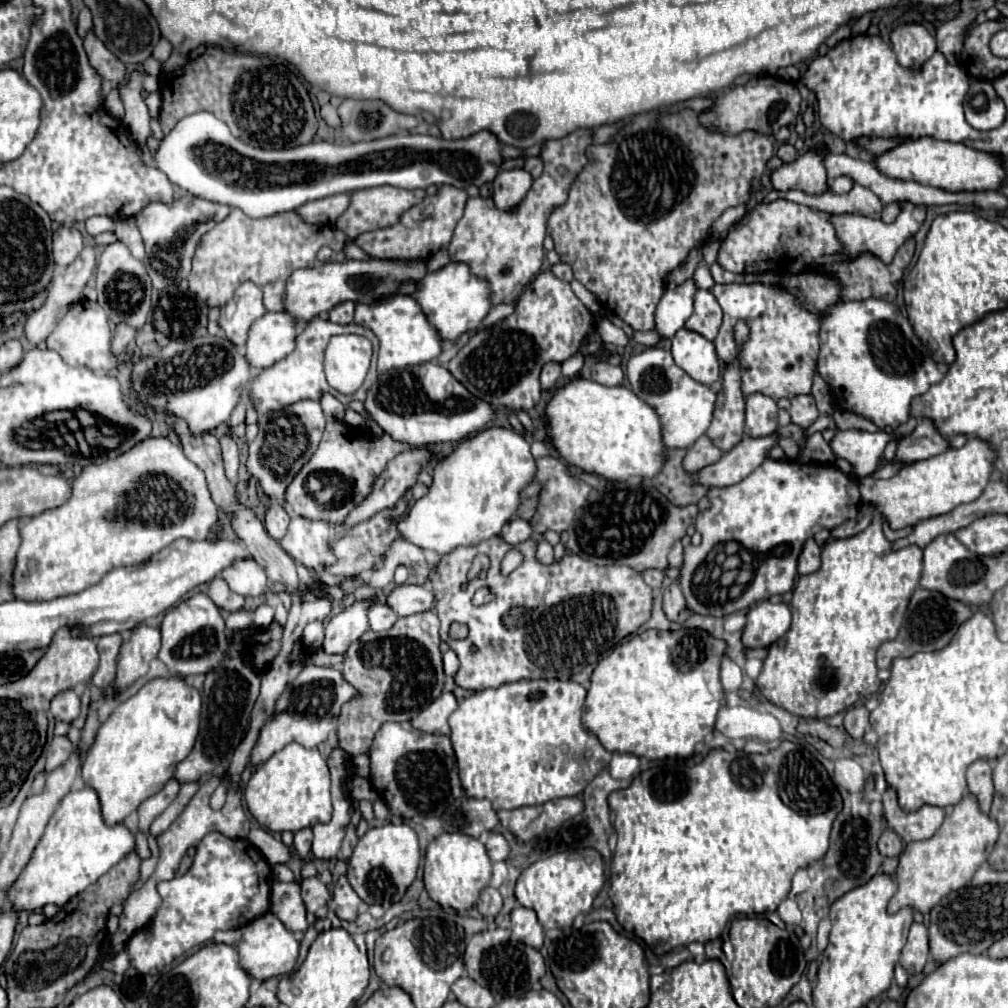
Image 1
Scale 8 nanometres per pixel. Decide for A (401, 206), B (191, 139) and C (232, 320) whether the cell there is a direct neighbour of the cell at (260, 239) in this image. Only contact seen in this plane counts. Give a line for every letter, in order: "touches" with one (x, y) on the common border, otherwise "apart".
A: touches (342, 231)
B: touches (261, 217)
C: touches (255, 285)

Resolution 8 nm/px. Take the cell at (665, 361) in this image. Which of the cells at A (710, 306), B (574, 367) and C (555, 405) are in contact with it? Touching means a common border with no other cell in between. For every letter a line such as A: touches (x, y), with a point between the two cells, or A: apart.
A: apart
B: apart
C: touches (653, 409)

